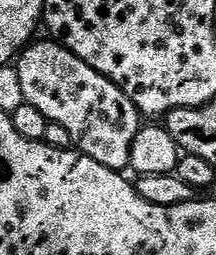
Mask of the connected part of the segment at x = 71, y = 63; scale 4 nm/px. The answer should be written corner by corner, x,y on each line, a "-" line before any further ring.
35,39
16,57
22,99
36,106
51,124
64,126
72,134
72,145
88,158
125,173
132,158
132,142
144,120
138,107
104,74
92,70
88,62
76,58
63,44
53,39

